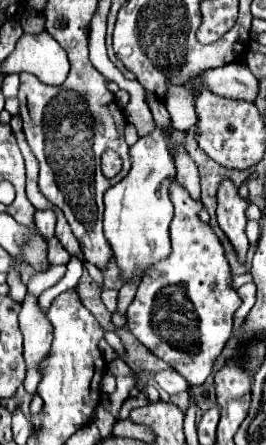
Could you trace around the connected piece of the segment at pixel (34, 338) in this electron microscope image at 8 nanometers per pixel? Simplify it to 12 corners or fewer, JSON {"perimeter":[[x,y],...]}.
{"perimeter":[[26,295],[20,311],[24,335],[24,389],[36,393],[40,363],[50,353],[52,325]]}

